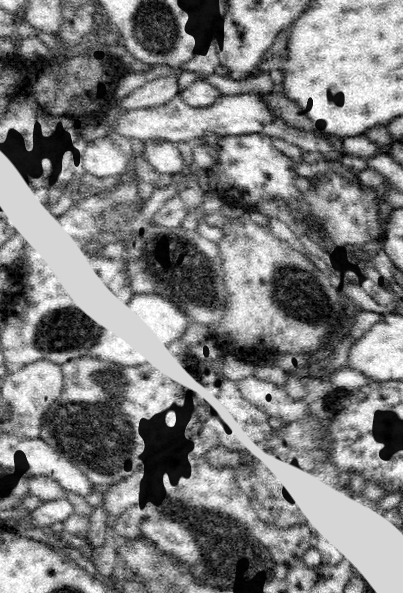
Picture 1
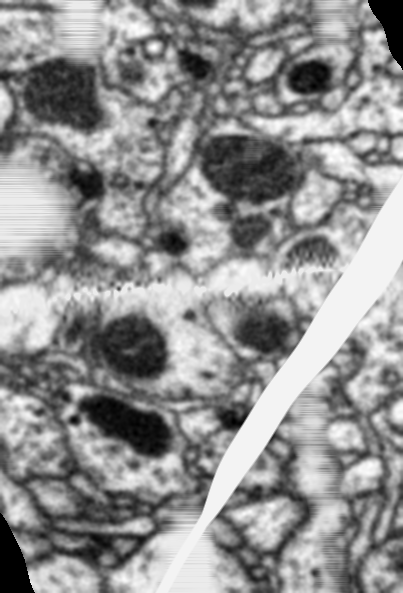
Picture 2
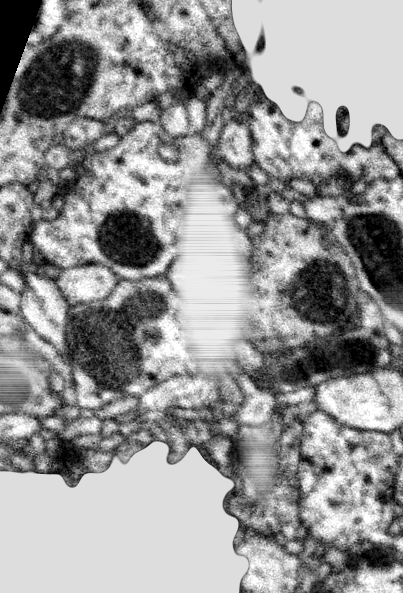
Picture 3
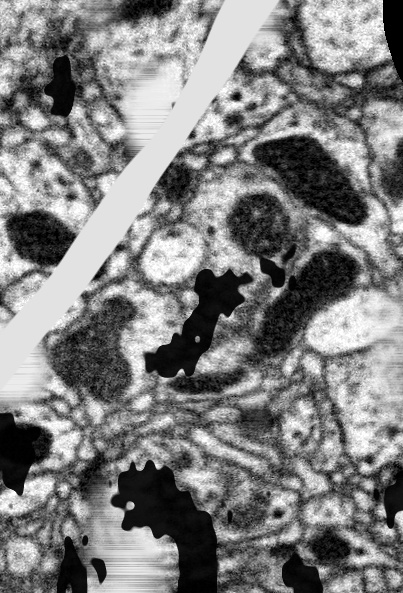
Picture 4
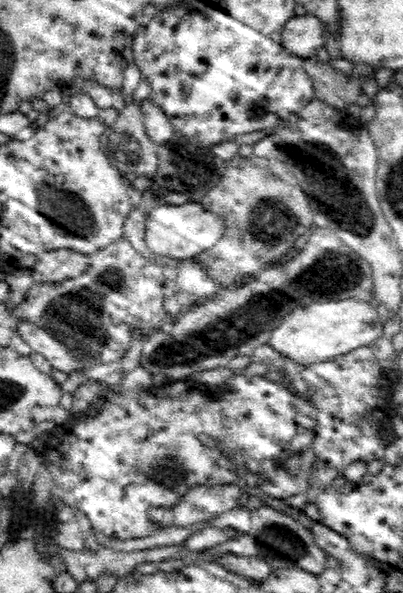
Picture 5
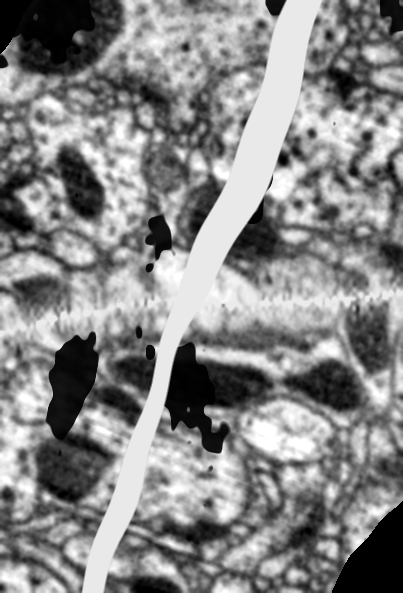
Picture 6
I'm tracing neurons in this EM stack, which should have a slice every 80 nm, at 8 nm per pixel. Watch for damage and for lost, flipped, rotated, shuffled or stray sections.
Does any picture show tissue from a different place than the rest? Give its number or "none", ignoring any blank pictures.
none

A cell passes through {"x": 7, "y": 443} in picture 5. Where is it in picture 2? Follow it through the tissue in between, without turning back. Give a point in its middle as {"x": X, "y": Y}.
{"x": 265, "y": 63}

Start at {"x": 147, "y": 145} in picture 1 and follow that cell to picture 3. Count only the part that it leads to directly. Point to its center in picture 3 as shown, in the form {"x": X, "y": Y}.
{"x": 235, "y": 143}

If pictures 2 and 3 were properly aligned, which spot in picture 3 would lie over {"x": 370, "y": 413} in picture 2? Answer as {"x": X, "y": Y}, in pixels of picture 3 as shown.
{"x": 206, "y": 139}

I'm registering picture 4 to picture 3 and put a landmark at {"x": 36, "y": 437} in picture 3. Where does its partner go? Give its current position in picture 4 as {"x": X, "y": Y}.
{"x": 68, "y": 480}

